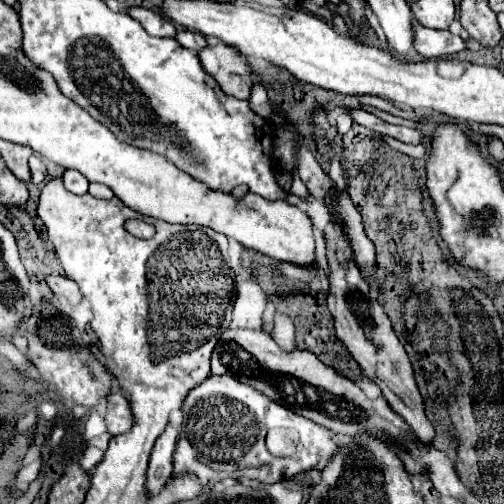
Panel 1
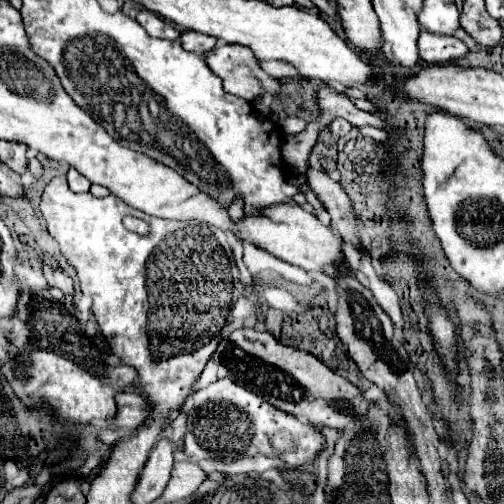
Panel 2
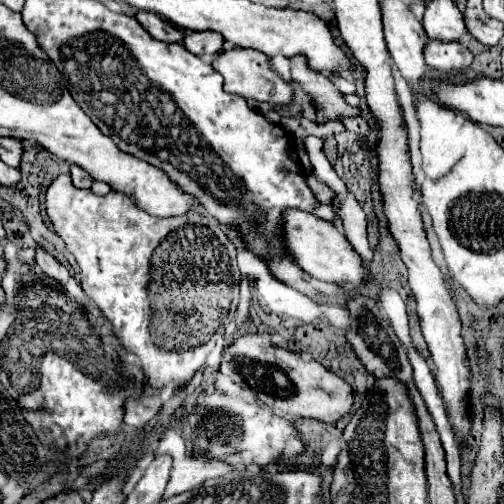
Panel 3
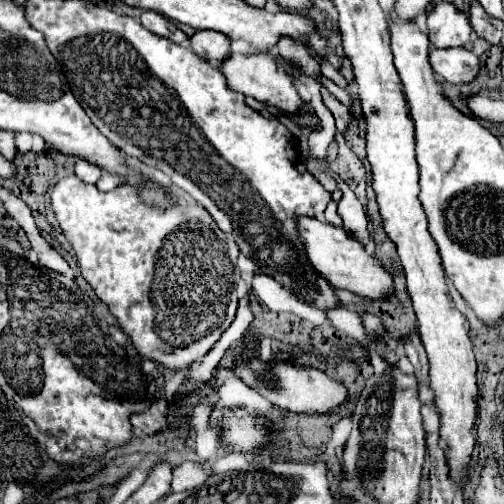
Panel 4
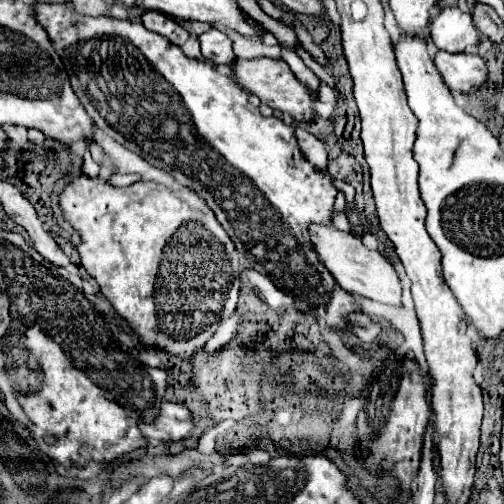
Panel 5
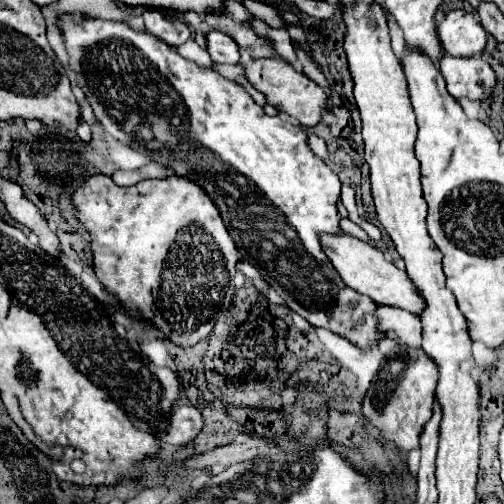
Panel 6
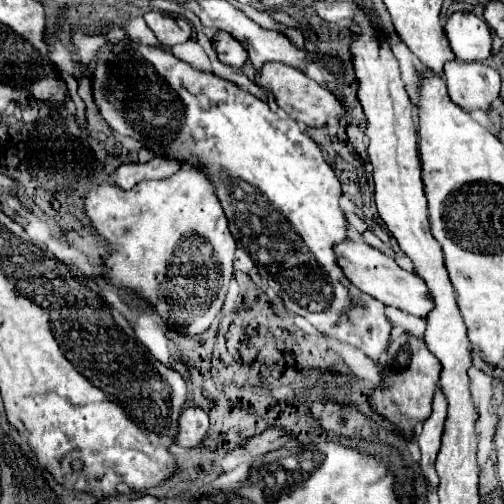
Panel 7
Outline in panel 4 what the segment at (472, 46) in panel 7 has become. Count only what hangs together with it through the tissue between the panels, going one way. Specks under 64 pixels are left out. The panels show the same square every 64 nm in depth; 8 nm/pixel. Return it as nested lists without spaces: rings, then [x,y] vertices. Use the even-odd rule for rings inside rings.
[[[438,2],[428,12],[428,38],[436,48],[464,46],[470,42],[472,28],[468,16],[452,2]]]

